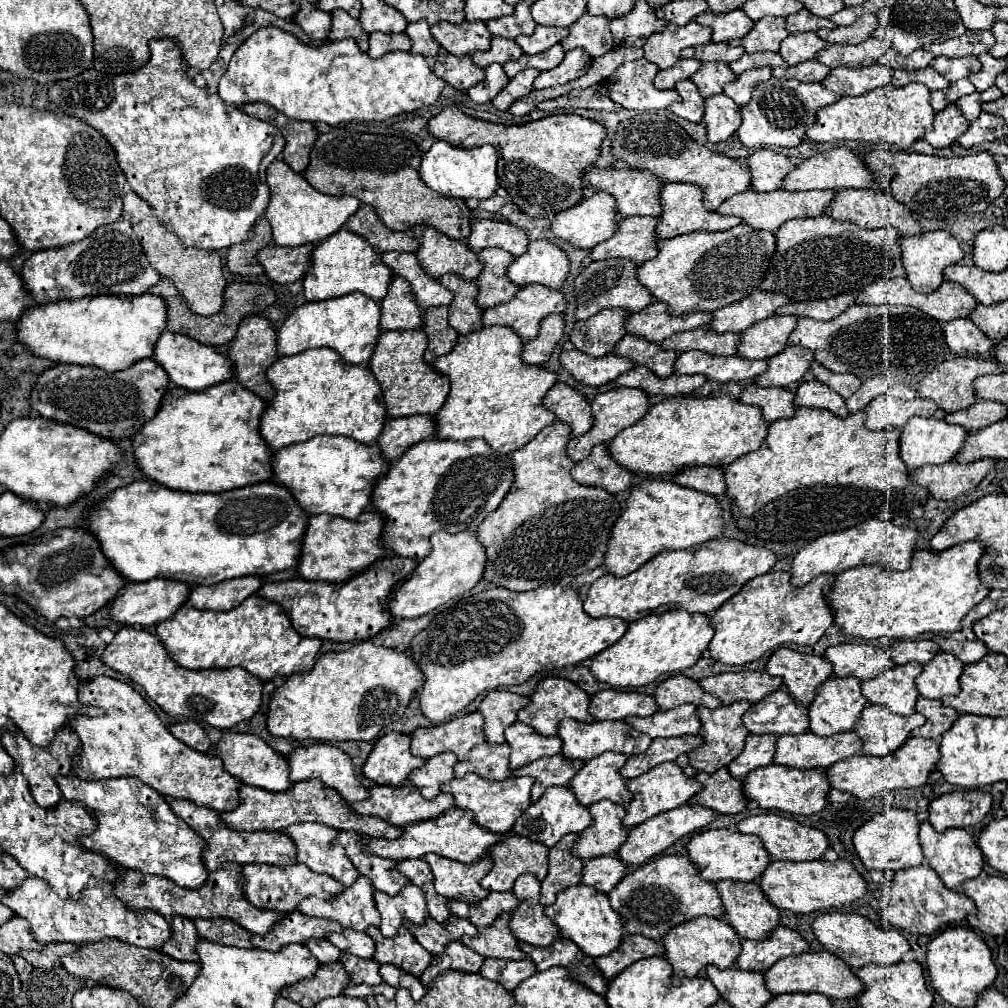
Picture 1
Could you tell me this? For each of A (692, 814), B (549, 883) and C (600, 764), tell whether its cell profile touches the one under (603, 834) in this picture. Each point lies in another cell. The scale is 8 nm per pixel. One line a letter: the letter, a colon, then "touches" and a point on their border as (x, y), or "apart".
A: touches (624, 842)
B: touches (573, 851)
C: touches (609, 800)

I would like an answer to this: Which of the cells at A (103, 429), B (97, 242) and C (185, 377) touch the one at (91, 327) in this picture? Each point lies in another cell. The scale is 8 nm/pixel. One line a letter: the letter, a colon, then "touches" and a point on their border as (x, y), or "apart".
A: touches (101, 368)
B: touches (92, 294)
C: touches (155, 342)

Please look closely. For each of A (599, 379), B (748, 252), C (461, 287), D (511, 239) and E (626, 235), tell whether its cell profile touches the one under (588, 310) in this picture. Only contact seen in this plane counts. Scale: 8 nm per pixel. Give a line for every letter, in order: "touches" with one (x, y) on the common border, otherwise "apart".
A: apart
B: touches (641, 284)
C: apart
D: apart
E: touches (616, 258)

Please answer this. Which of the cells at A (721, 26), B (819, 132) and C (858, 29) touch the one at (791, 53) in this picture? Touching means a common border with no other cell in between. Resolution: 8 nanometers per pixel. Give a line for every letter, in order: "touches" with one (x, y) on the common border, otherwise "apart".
A: apart
B: apart
C: touches (821, 38)

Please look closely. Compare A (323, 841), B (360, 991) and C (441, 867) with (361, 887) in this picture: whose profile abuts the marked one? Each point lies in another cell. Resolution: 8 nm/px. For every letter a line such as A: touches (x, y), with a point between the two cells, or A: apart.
A: touches (354, 882)
B: apart
C: apart

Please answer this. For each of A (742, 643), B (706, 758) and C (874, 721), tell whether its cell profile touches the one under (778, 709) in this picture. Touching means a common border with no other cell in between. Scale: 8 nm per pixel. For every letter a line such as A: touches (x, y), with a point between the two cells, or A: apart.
A: apart
B: touches (743, 723)
C: apart

